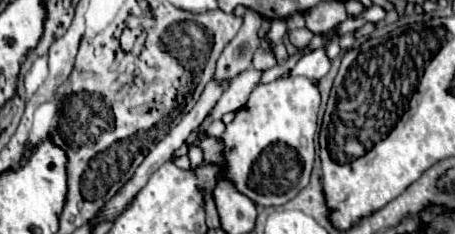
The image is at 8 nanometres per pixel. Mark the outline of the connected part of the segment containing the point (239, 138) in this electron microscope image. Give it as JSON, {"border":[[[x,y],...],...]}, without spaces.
{"border":[[[279,77],[267,85],[257,85],[247,103],[237,111],[235,121],[227,125],[227,131],[221,135],[227,153],[227,175],[243,195],[253,199],[253,203],[281,207],[309,185],[315,163],[315,131],[320,104],[320,92],[307,77]]]}

